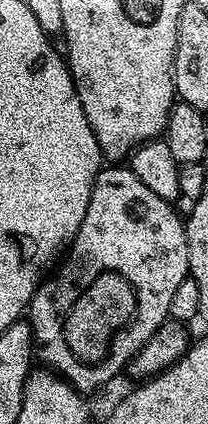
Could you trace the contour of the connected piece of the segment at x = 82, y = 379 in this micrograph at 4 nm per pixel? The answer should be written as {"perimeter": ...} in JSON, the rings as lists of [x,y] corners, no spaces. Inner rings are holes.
{"perimeter":[[[101,167],[100,173],[96,175],[94,186],[90,190],[86,218],[82,218],[82,226],[78,226],[78,234],[66,249],[66,255],[63,257],[64,265],[53,276],[51,273],[41,280],[36,288],[36,293],[26,309],[26,323],[32,328],[35,359],[45,369],[62,376],[77,392],[89,394],[88,392],[94,391],[95,388],[110,383],[120,371],[124,372],[131,360],[150,342],[153,334],[169,319],[170,301],[174,299],[174,293],[178,291],[179,284],[189,279],[184,220],[172,208],[175,207],[169,201],[158,198],[154,190],[149,190],[143,184],[142,178],[138,178],[138,174],[132,172],[131,167]],[[103,272],[117,272],[122,274],[122,278],[126,278],[126,282],[130,282],[136,295],[136,314],[132,321],[113,338],[112,347],[106,359],[100,361],[99,364],[83,364],[78,358],[74,358],[72,352],[68,351],[64,337],[64,320],[68,317],[68,312],[74,306],[74,302],[82,298],[82,292],[86,290],[86,286],[90,286],[90,282],[94,282],[94,278],[98,278],[98,274]]]}

